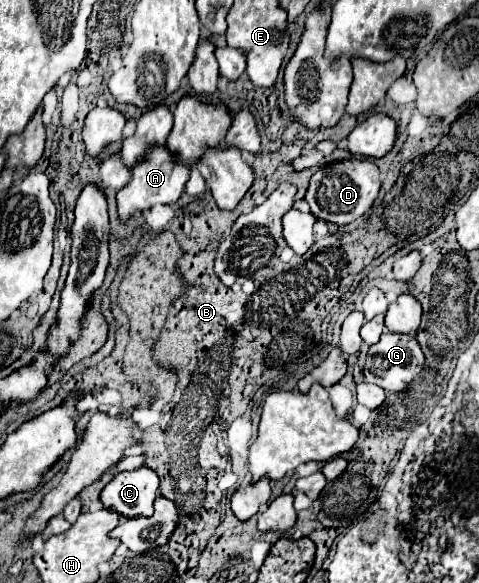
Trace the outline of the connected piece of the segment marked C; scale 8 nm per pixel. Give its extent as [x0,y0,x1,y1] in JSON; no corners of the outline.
[101,466,159,518]

